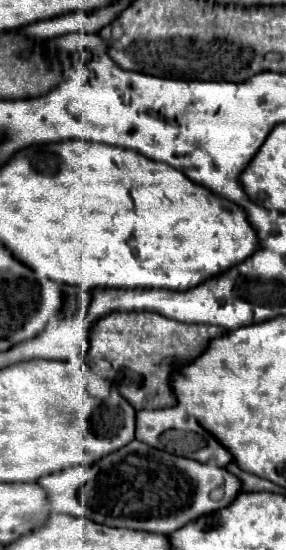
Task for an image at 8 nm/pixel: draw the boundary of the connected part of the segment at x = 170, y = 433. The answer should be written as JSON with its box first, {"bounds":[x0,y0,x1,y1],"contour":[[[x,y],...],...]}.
{"bounds":[136,408,232,466],"contour":[[[160,408],[160,410],[140,410],[136,416],[136,438],[160,448],[164,452],[172,452],[176,456],[192,458],[202,464],[216,464],[216,466],[228,466],[232,462],[232,454],[210,434],[206,432],[194,416],[184,412],[182,408]]]}

